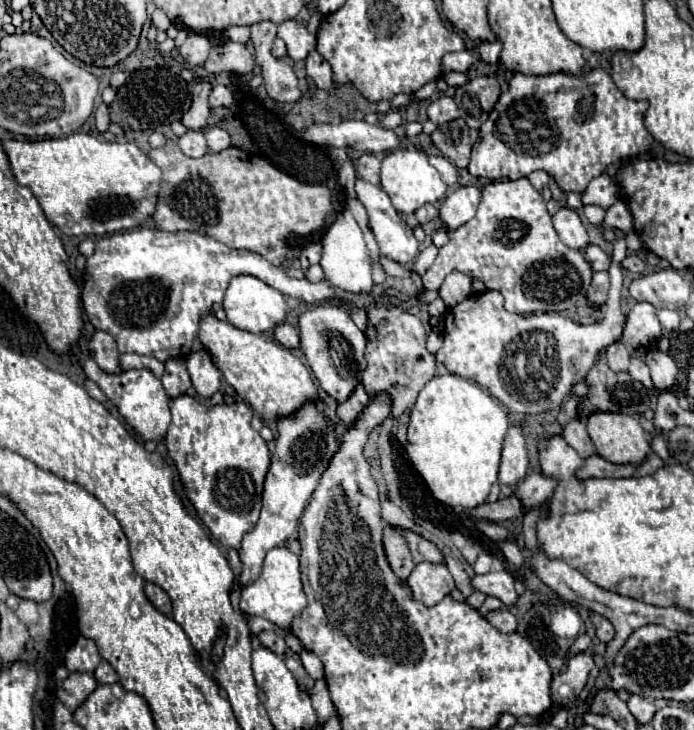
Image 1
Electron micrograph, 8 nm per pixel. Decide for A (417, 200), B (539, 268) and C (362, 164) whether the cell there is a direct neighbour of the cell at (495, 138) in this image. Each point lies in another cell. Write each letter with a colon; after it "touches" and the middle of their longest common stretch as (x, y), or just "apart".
A: apart
B: touches (507, 178)
C: apart

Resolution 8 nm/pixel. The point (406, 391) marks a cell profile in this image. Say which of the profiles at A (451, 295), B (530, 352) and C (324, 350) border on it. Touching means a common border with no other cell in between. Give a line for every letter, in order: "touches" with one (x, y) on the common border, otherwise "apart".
A: apart
B: touches (436, 361)
C: touches (364, 356)

